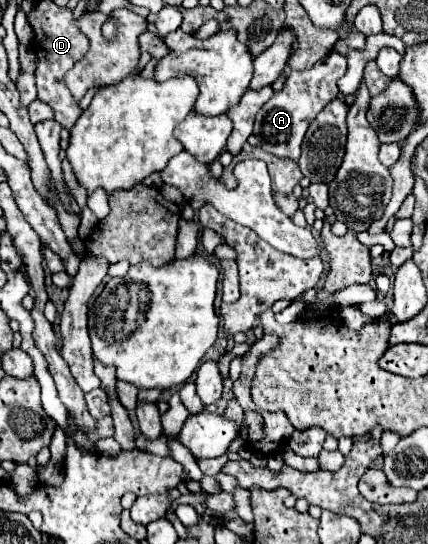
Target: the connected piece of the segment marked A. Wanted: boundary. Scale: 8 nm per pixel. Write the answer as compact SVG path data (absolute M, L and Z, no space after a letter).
M330 53L330 57L324 57L316 63L314 69L308 71L296 71L292 69L284 89L276 93L258 113L254 121L254 133L248 137L248 143L254 147L262 147L268 153L274 153L278 157L300 157L300 143L304 139L304 133L310 125L310 121L322 111L326 103L336 99L338 87L336 81L346 73L346 59L338 53Z

